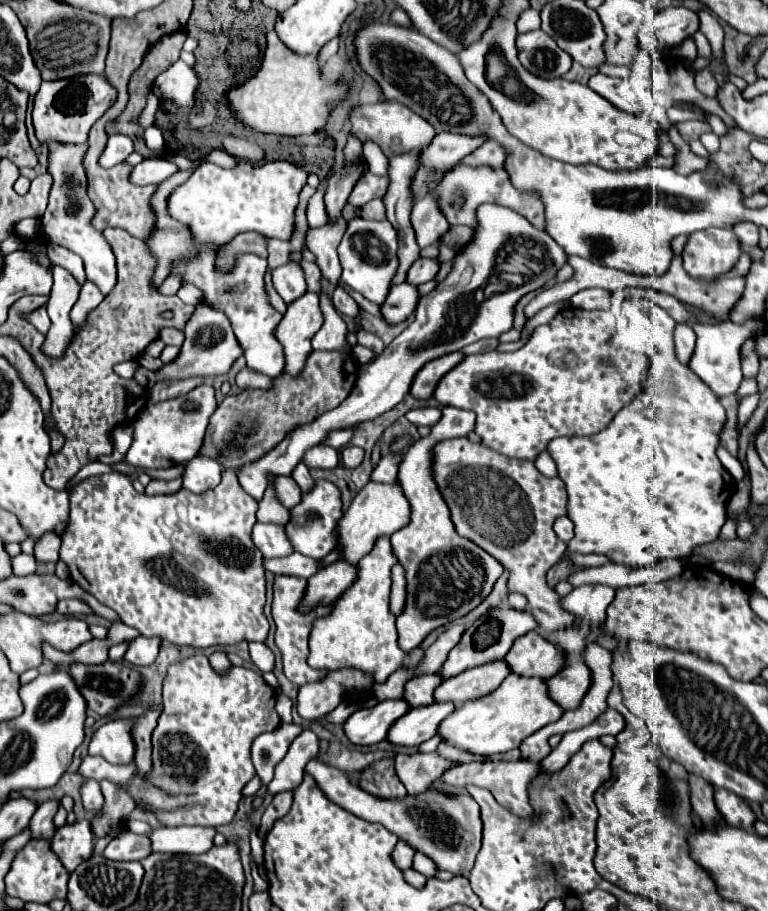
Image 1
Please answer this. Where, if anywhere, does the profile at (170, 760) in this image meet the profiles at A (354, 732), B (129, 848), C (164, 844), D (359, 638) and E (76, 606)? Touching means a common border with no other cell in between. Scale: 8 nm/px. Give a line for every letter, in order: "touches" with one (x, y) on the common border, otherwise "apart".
A: apart
B: apart
C: touches (188, 825)
D: apart
E: apart

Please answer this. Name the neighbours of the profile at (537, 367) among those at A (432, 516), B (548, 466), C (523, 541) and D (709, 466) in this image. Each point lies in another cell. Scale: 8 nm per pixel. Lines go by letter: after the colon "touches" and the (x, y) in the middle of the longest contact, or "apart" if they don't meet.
A: touches (464, 409)
B: touches (539, 454)
C: touches (505, 455)
D: touches (611, 418)

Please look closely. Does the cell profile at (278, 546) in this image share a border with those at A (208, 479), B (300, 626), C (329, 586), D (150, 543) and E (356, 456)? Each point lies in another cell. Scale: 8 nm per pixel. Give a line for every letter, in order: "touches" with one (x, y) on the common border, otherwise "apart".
A: apart
B: apart
C: apart
D: touches (253, 542)
E: apart

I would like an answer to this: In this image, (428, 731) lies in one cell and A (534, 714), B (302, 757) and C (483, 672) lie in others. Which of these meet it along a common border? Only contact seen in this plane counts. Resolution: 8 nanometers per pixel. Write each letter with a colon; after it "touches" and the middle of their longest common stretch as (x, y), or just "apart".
A: touches (446, 718)
B: apart
C: touches (447, 700)

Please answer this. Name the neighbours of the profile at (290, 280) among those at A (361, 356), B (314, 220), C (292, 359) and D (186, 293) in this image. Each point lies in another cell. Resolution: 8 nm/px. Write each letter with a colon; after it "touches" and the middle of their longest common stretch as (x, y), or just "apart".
A: apart
B: apart
C: touches (297, 298)
D: apart

